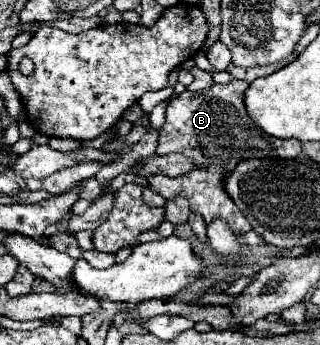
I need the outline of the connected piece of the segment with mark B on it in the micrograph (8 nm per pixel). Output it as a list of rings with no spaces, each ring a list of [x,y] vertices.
[[[234,79],[228,85],[214,85],[204,91],[184,91],[176,99],[170,99],[166,107],[166,123],[160,129],[160,143],[156,151],[158,155],[180,153],[192,159],[198,167],[188,175],[180,175],[174,179],[164,175],[148,177],[150,189],[154,193],[160,193],[164,199],[172,199],[182,193],[190,201],[190,209],[194,213],[200,213],[206,223],[210,223],[214,217],[222,217],[236,233],[248,231],[250,223],[238,211],[234,201],[226,195],[222,187],[224,173],[232,171],[238,161],[248,157],[296,157],[300,153],[298,139],[270,137],[258,125],[254,125],[244,105],[246,89],[246,81]]]

